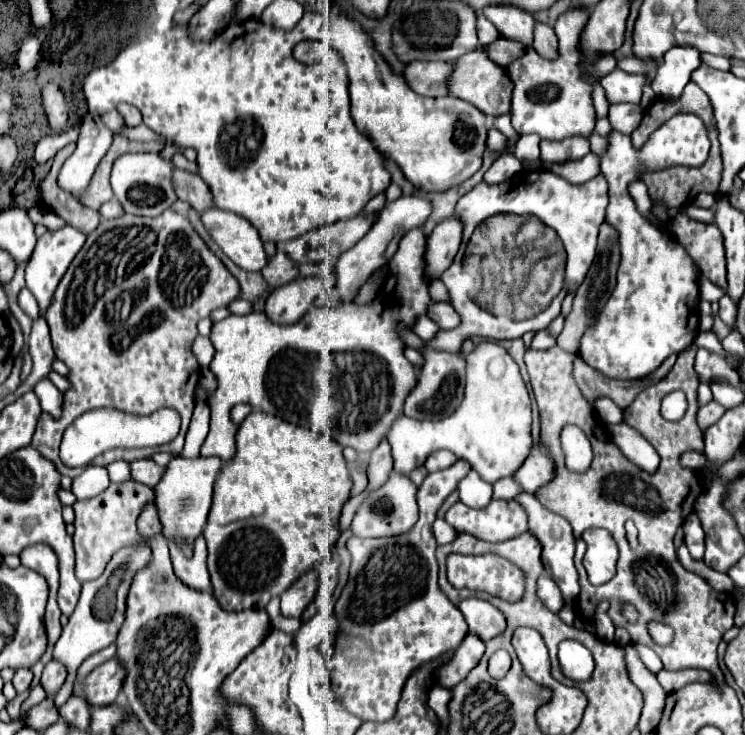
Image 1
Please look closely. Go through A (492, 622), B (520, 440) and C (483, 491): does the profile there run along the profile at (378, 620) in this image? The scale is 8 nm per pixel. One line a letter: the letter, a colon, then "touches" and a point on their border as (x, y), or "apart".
A: touches (463, 618)
B: touches (467, 462)
C: touches (462, 478)

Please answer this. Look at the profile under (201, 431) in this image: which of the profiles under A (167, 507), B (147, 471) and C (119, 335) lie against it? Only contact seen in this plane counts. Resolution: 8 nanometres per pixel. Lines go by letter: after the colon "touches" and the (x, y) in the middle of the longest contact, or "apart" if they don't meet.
A: touches (188, 458)
B: apart
C: touches (188, 427)

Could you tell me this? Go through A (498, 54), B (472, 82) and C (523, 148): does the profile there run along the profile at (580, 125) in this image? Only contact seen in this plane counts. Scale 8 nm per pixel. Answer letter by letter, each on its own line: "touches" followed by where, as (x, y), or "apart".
A: touches (517, 58)
B: touches (512, 90)
C: touches (531, 133)

